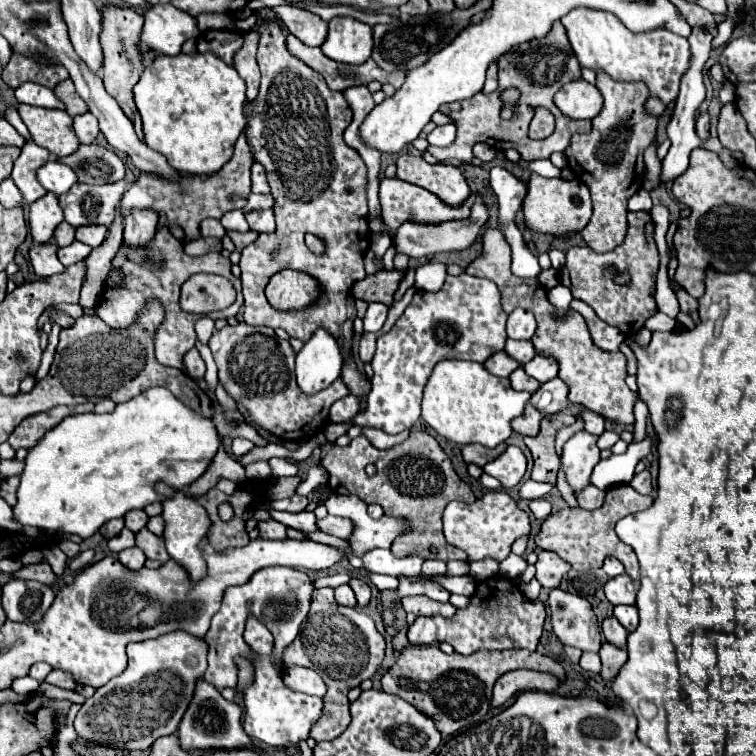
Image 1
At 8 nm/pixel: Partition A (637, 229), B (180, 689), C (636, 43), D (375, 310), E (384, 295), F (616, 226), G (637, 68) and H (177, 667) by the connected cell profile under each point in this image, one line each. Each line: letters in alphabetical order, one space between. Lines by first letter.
A
B H
C G
D
E
F

